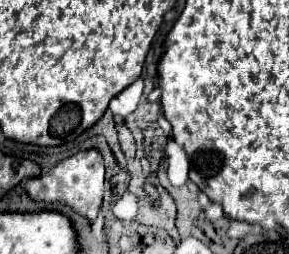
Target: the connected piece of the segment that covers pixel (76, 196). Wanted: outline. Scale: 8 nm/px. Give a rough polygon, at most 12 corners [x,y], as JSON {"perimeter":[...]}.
{"perimeter":[[81,151],[33,179],[33,201],[65,203],[95,221],[103,157]]}

